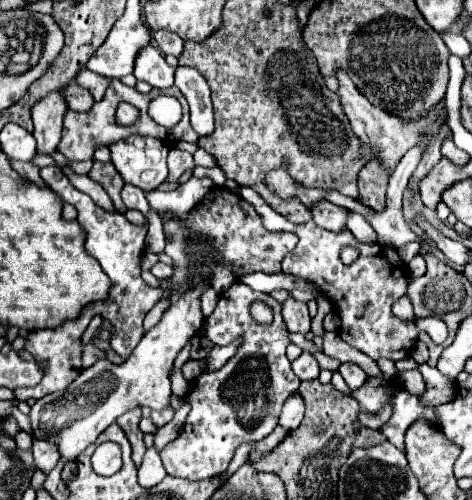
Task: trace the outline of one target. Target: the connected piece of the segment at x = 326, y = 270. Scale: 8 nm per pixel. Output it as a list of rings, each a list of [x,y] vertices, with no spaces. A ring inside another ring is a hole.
[[[239,188],[239,194],[255,206],[259,216],[263,218],[263,226],[271,232],[295,232],[299,236],[299,244],[291,254],[283,258],[283,272],[309,278],[319,290],[325,292],[325,296],[335,304],[335,312],[341,318],[341,328],[339,336],[351,344],[353,348],[365,352],[373,360],[377,358],[389,358],[389,360],[401,360],[411,356],[411,348],[415,348],[419,332],[426,332],[436,344],[443,344],[448,336],[448,329],[437,316],[429,316],[423,319],[401,320],[391,312],[391,304],[405,294],[407,290],[407,274],[401,264],[395,260],[401,260],[397,256],[395,248],[381,246],[381,244],[361,244],[355,240],[355,236],[349,230],[343,230],[339,234],[329,232],[319,228],[315,222],[305,222],[305,224],[293,224],[287,218],[279,216],[275,210],[267,206],[259,194],[255,194],[253,188]],[[345,246],[351,246],[359,252],[357,260],[349,266],[345,266],[339,258],[341,250]]]

